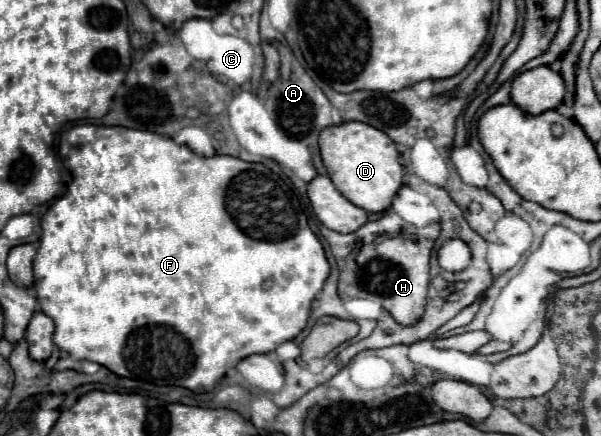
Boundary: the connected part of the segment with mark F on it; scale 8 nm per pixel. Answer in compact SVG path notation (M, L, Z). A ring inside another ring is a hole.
M72 126L62 134L58 154L64 154L64 164L72 172L72 184L42 216L42 238L34 258L34 286L42 312L56 324L54 344L60 350L76 360L98 362L124 378L140 378L158 386L174 384L194 392L212 392L224 374L242 358L258 352L274 352L282 342L294 340L304 330L312 300L330 274L330 264L302 208L296 206L298 202L278 174L264 164L244 162L234 156L198 156L186 146L176 144L170 136L122 126Z

